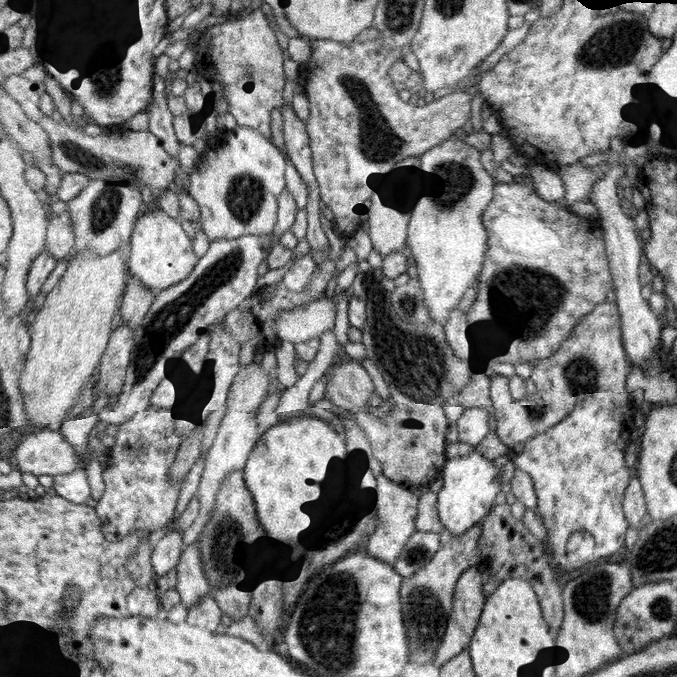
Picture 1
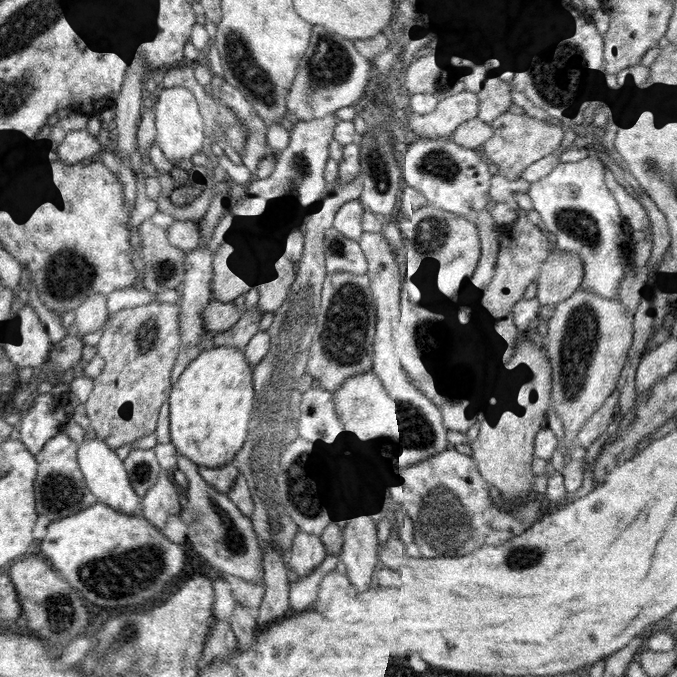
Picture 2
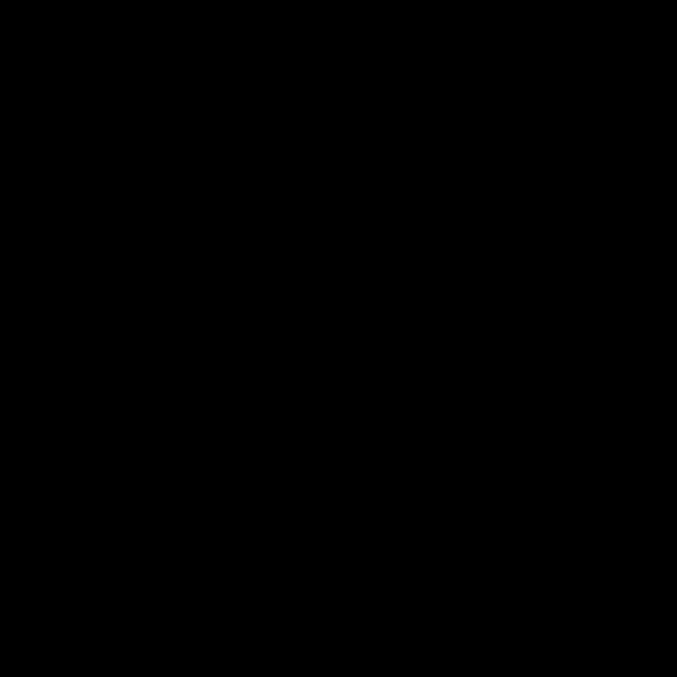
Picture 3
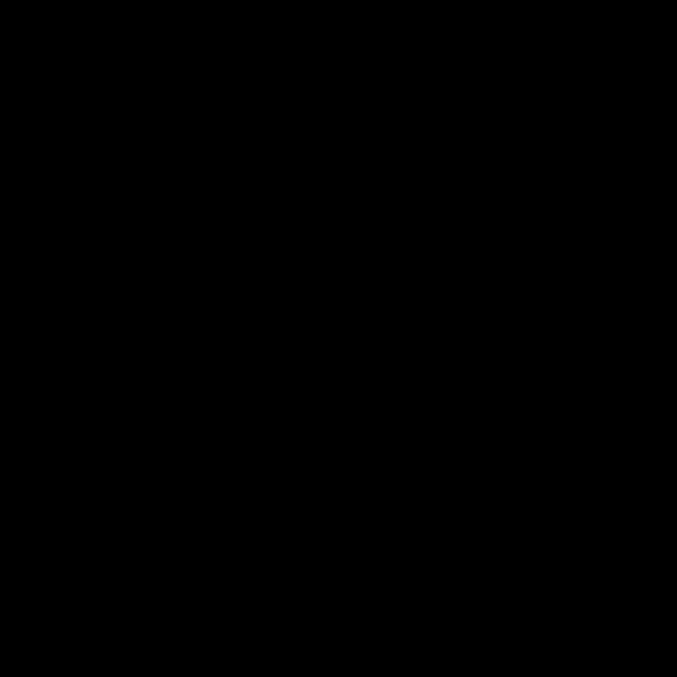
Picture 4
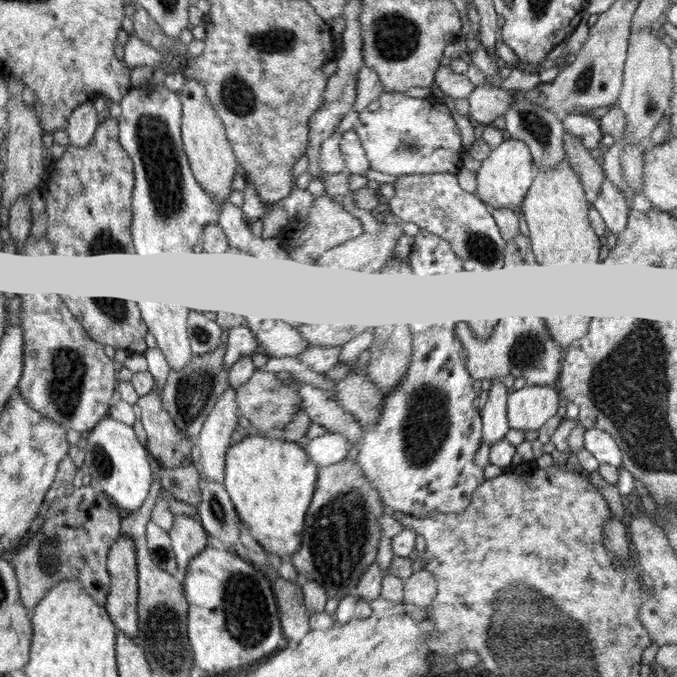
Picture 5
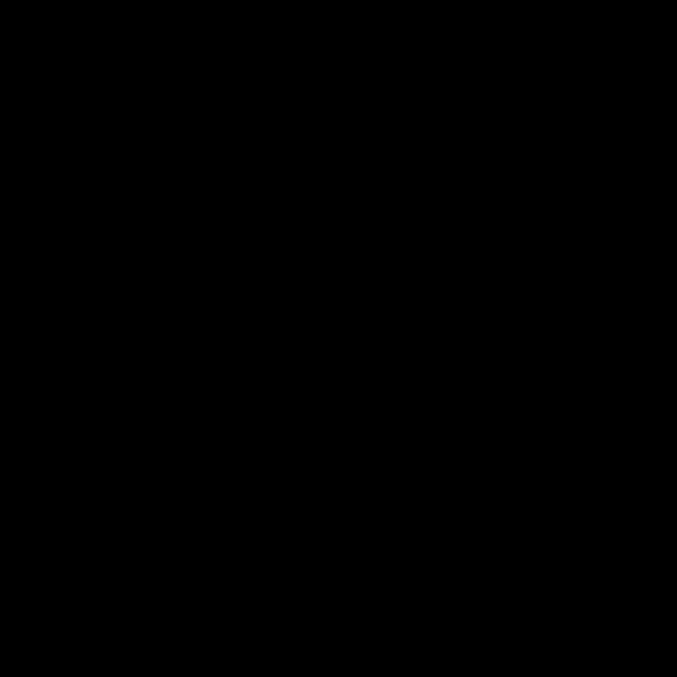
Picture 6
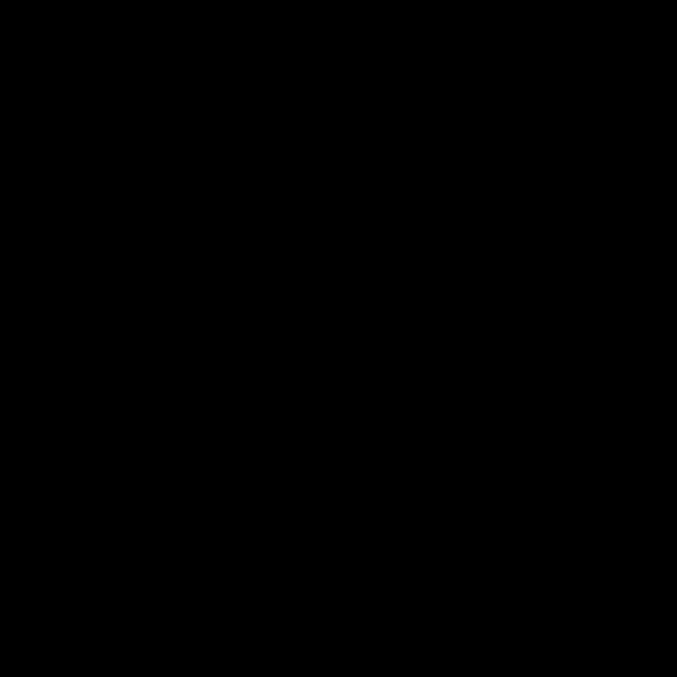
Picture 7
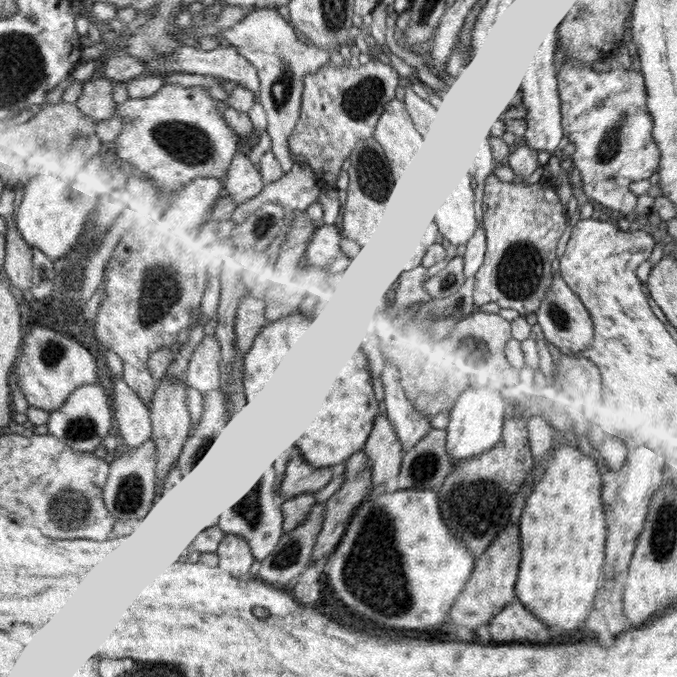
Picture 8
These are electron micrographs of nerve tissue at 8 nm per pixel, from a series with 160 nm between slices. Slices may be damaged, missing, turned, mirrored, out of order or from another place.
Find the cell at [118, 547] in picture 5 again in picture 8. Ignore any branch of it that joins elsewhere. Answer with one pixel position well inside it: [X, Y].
[491, 586]

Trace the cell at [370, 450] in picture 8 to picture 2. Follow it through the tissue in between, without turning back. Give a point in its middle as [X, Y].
[163, 500]

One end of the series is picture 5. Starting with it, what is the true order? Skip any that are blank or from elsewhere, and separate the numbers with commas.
5, 1, 8, 2

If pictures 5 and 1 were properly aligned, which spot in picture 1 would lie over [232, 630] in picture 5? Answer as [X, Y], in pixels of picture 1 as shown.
[347, 630]

